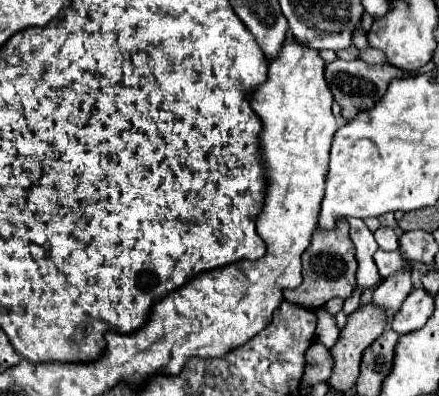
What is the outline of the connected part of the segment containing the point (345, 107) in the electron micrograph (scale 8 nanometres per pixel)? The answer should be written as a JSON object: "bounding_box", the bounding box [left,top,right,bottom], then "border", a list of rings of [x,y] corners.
{"bounding_box":[325,59,413,121],"border":[[[335,59],[333,63],[327,63],[325,65],[325,79],[327,79],[327,85],[335,97],[335,101],[341,105],[341,115],[343,119],[351,121],[357,113],[361,111],[367,111],[371,109],[379,97],[385,95],[389,83],[393,79],[403,79],[403,77],[411,77],[413,73],[409,71],[401,71],[401,69],[395,69],[391,65],[367,65],[365,61],[343,61],[343,59]]]}

